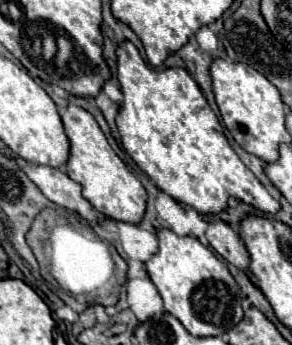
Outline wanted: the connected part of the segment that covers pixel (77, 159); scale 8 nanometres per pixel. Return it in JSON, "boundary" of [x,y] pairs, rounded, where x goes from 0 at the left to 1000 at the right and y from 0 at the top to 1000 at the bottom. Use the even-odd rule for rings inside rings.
{"boundary":[[[236,301],[209,342],[243,412],[243,452],[223,499],[284,539],[284,568],[318,591],[332,614],[366,632],[483,649],[503,609],[503,557],[466,504],[387,441],[325,342],[257,301]]]}

